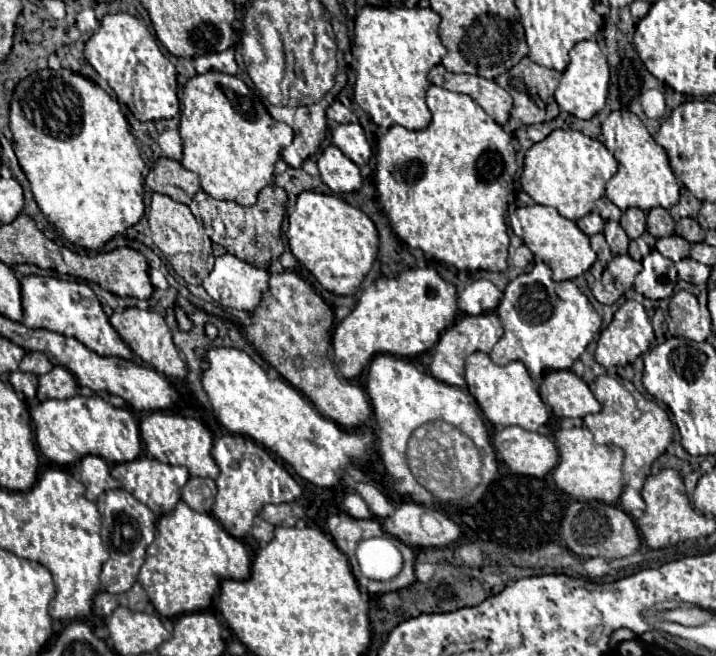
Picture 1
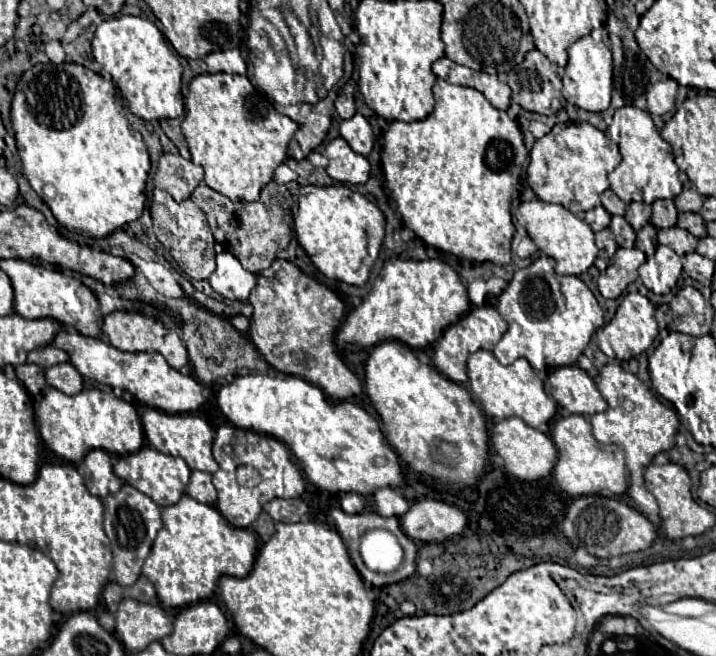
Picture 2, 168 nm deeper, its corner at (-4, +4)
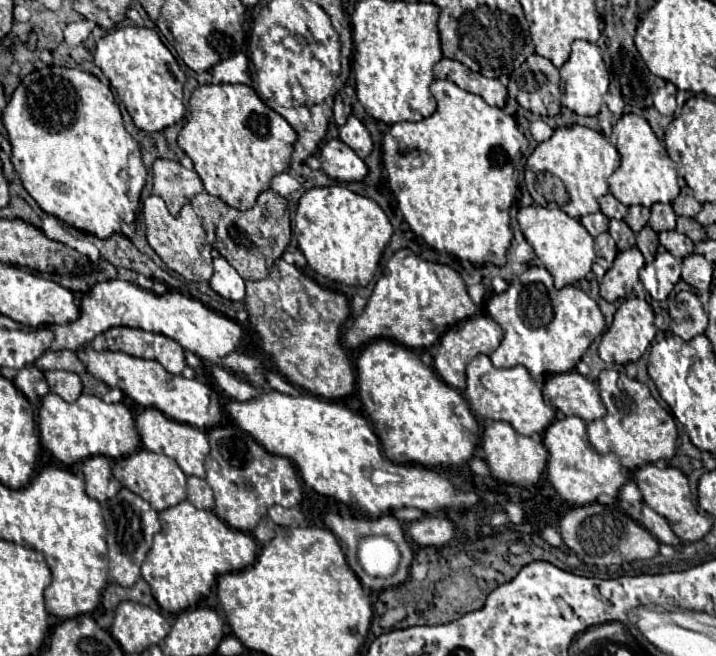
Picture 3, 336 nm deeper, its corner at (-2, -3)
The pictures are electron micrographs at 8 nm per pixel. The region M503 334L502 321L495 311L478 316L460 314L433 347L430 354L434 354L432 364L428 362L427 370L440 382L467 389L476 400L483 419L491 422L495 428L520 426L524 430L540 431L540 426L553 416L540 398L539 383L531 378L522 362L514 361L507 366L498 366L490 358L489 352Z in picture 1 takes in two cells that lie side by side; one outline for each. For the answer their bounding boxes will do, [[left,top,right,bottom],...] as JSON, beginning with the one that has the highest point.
[[427,311,504,388],[465,352,552,431]]

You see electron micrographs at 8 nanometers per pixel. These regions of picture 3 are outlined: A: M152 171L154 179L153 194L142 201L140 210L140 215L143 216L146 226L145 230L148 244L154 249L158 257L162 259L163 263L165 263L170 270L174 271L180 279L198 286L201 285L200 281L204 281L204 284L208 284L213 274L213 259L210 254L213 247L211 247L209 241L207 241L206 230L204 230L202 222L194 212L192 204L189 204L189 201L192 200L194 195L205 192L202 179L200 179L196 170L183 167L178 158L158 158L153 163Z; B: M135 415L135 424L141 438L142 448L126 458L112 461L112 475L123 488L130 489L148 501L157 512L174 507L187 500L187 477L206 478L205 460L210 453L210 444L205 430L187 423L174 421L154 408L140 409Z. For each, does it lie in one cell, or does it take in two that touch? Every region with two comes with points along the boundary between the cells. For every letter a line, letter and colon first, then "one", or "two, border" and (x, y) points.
A: two, border (152, 194), (157, 194), (162, 199), (166, 208), (173, 216), (188, 204)
B: two, border (142, 447), (166, 454), (187, 476)

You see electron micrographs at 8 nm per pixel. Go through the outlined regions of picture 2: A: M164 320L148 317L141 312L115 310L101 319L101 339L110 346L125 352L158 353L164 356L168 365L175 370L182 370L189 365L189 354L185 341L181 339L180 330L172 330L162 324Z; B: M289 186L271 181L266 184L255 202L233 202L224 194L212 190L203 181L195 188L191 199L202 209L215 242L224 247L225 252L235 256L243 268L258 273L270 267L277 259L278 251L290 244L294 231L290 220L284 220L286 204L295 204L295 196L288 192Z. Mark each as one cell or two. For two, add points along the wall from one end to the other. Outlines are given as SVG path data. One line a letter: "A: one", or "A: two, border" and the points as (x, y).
A: one
B: one

